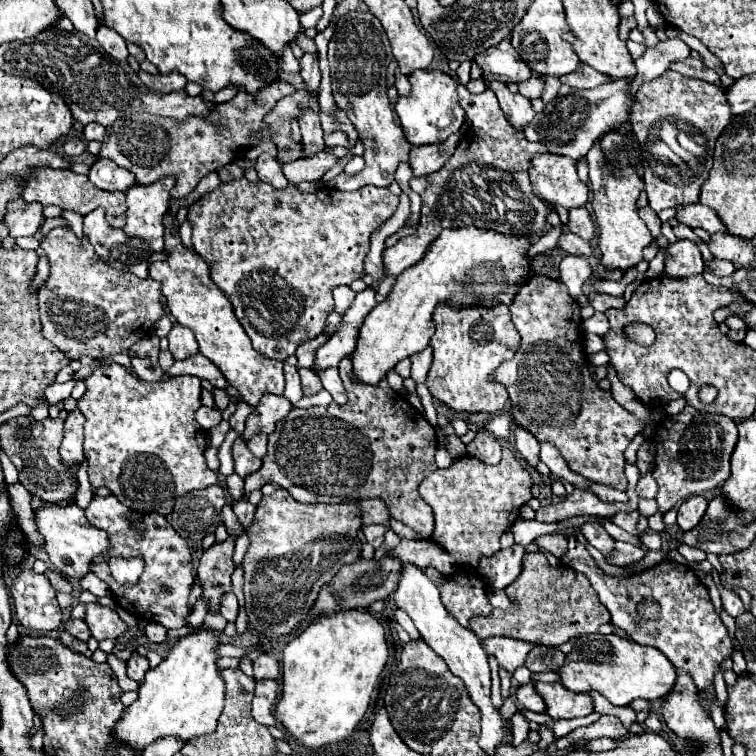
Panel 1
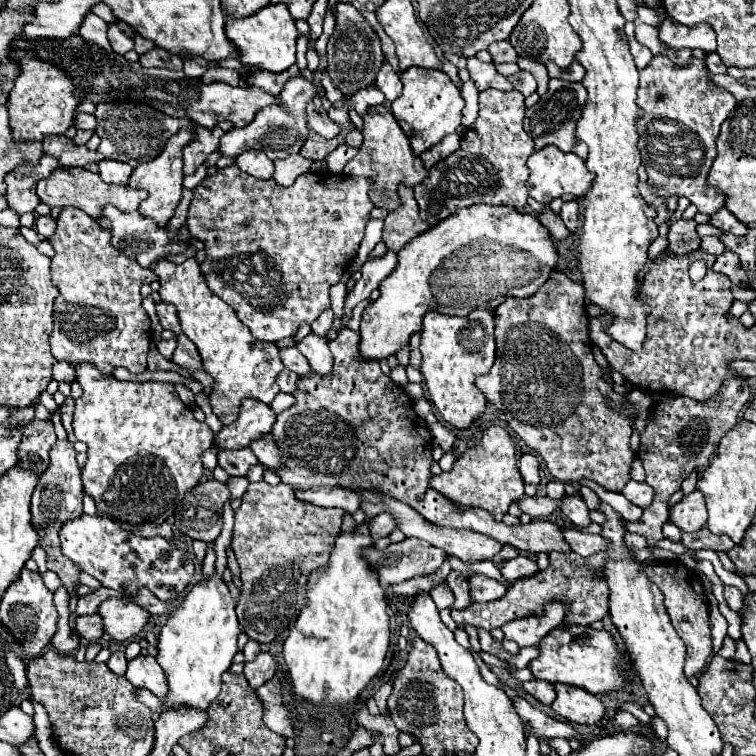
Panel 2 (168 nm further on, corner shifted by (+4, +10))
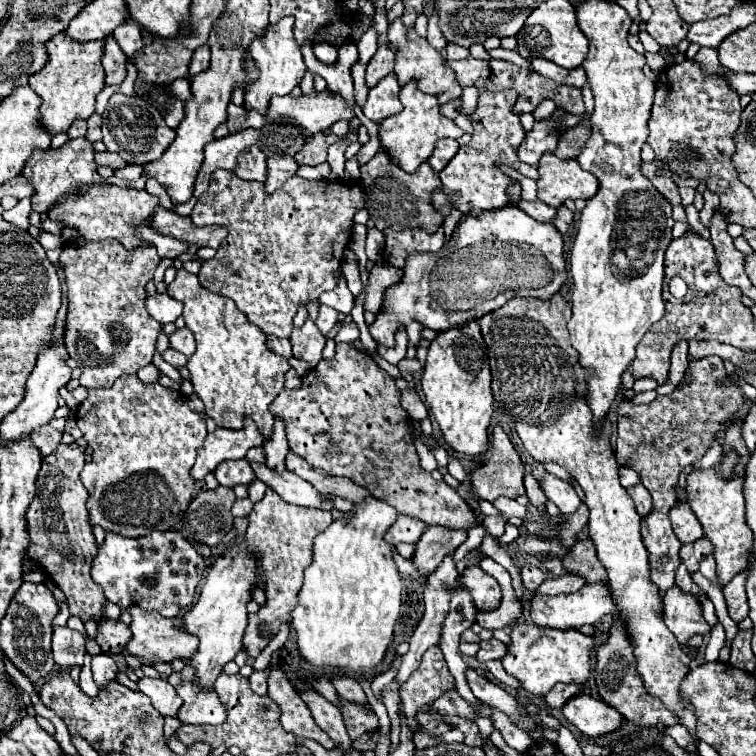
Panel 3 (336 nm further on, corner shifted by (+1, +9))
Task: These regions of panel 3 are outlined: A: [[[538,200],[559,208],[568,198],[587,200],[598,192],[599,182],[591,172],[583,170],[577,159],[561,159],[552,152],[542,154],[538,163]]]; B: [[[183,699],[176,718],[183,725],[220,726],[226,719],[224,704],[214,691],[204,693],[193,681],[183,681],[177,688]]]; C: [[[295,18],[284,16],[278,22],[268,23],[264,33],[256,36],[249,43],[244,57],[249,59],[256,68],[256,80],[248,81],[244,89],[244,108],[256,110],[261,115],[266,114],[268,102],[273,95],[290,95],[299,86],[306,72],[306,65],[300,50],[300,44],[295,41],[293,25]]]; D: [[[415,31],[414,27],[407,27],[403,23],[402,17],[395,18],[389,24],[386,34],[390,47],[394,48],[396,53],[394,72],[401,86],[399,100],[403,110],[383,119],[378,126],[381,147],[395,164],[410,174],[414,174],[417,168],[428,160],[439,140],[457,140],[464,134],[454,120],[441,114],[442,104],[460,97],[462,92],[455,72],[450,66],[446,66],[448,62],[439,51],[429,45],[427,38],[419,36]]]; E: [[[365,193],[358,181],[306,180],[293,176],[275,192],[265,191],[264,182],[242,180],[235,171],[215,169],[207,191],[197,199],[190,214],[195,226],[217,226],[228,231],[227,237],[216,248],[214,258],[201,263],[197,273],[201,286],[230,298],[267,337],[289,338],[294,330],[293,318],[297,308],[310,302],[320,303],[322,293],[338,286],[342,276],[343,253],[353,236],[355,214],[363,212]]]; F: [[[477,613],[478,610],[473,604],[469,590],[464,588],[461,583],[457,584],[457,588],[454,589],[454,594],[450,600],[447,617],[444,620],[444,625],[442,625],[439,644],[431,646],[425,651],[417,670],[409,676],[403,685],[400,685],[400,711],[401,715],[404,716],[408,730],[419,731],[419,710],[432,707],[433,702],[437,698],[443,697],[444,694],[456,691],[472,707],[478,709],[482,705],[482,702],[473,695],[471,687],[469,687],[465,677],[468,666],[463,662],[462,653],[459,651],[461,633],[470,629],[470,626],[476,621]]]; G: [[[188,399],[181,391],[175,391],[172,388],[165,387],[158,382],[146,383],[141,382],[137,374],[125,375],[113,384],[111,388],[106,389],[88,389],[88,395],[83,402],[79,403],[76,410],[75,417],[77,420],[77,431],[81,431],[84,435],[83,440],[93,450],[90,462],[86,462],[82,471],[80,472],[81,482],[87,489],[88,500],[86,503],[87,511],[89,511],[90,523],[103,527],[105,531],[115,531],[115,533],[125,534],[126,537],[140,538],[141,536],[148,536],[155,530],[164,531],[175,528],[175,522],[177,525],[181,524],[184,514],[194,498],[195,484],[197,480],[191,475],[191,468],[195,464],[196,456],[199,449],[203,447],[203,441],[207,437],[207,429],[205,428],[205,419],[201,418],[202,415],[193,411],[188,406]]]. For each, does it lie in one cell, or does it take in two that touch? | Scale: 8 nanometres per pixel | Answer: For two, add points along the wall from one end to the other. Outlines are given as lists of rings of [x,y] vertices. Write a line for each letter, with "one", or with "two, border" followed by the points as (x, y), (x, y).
A: one
B: one
C: one
D: two, border (401, 87), (412, 78), (422, 91), (433, 93), (441, 104)
E: one
F: two, border (438, 644), (448, 671), (454, 680), (456, 690)
G: one

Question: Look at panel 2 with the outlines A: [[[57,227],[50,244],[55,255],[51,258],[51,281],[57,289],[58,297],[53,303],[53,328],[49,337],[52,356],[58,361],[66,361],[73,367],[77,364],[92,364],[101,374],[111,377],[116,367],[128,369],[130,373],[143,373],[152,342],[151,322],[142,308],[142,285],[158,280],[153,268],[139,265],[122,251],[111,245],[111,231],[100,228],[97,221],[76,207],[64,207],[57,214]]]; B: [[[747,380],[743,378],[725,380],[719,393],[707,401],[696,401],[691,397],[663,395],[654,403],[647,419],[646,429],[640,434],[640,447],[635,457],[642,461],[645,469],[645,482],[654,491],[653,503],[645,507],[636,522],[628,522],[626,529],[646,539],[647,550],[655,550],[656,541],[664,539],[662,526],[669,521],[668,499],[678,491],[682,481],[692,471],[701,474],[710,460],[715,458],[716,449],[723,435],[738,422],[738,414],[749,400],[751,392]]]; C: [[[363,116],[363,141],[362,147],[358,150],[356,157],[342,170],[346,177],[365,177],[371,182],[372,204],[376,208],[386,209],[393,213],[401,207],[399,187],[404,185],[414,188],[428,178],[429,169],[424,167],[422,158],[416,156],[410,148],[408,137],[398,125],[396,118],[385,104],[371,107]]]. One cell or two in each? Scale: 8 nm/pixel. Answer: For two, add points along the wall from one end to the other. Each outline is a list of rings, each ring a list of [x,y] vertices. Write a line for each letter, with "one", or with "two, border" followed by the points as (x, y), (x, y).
A: one
B: one
C: one

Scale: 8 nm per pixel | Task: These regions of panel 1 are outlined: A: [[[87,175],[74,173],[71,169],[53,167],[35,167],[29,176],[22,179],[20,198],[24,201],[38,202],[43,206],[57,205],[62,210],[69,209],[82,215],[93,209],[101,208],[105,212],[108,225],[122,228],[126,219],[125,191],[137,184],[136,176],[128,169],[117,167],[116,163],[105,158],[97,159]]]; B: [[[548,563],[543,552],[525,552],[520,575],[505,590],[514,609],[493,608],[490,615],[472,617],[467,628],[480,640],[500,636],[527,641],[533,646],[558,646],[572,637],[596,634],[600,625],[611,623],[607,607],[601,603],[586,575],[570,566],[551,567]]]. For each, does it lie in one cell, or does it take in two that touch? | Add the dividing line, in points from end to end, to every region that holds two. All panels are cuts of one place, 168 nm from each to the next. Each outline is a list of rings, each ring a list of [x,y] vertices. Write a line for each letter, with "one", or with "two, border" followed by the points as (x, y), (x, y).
A: two, border (87, 175), (94, 184), (103, 190), (124, 192)
B: one

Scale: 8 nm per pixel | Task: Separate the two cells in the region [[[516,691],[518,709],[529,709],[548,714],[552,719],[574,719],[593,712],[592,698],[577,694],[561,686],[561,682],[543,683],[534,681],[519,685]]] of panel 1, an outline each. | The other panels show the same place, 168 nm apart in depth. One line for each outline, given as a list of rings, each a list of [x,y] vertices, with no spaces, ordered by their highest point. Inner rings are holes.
[[[534,681],[532,685],[545,701],[546,714],[552,719],[574,719],[593,712],[592,698],[587,694],[577,694],[561,686],[561,682],[543,683]]]
[[[532,682],[519,685],[516,691],[516,702],[518,709],[529,709],[536,713],[546,712],[545,701],[542,700],[540,694],[536,692]]]

